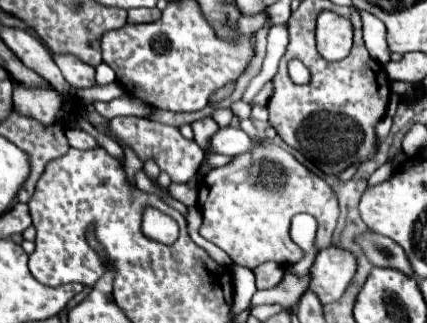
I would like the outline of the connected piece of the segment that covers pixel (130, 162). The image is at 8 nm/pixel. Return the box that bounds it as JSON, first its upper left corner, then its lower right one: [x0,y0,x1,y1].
[113,137,143,183]

